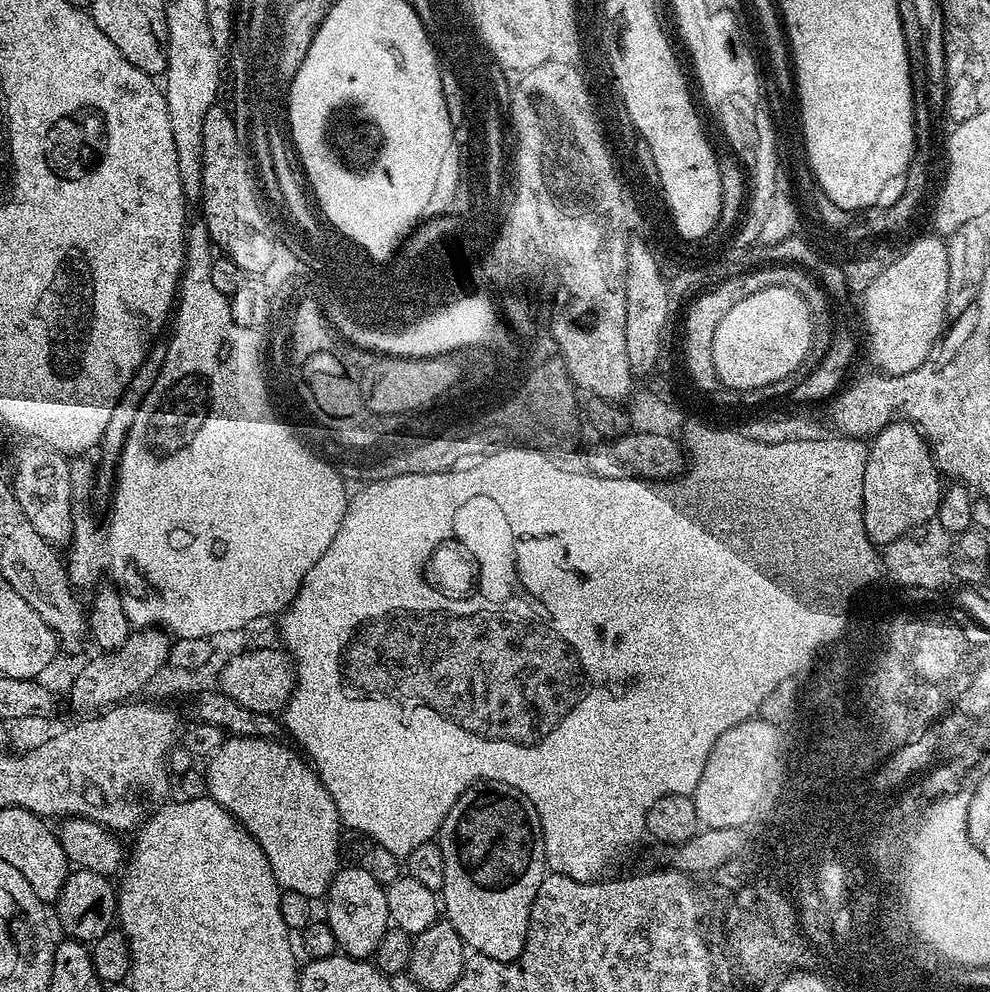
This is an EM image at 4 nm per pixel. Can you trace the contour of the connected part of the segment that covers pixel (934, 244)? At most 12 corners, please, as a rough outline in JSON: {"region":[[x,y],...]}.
{"region":[[937,235],[907,245],[862,310],[889,376],[918,370],[948,311]]}

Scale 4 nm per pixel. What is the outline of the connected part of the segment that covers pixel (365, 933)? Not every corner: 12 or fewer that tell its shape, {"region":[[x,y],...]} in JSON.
{"region":[[337,871],[326,922],[337,949],[375,957],[390,927],[385,885]]}

